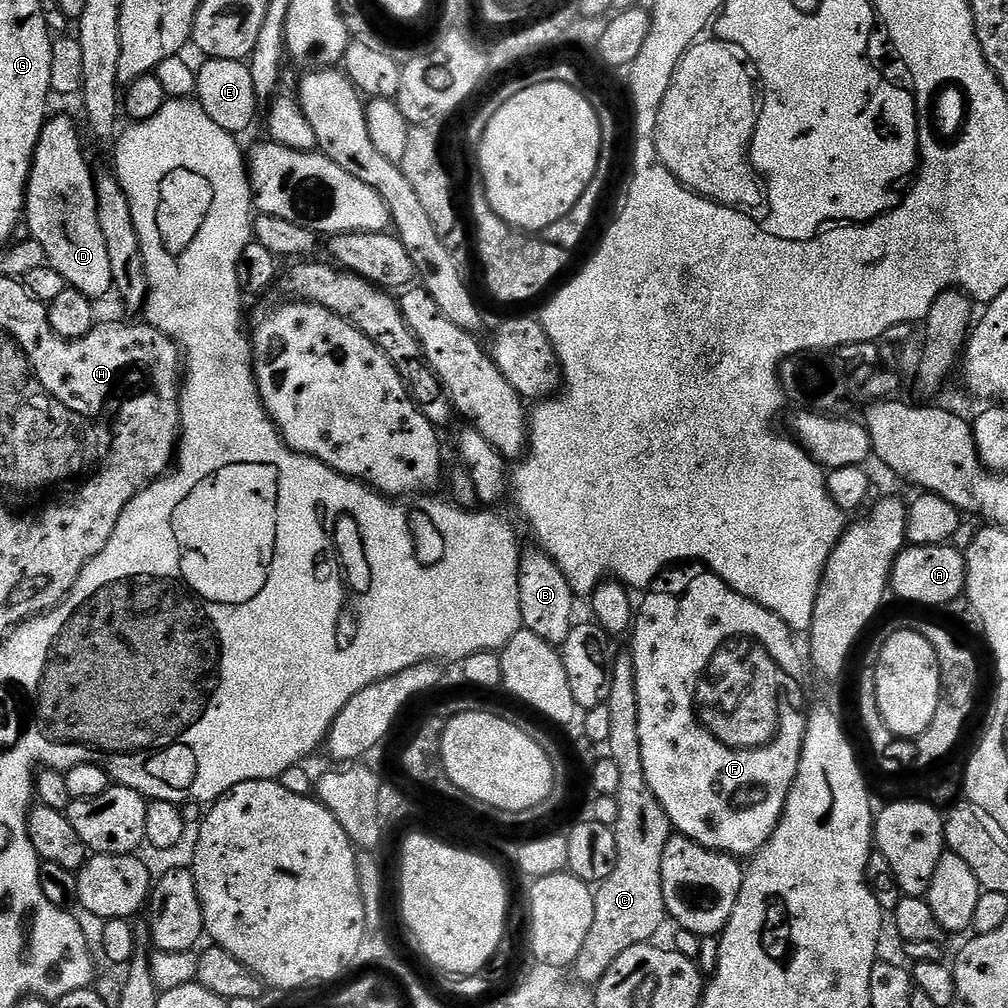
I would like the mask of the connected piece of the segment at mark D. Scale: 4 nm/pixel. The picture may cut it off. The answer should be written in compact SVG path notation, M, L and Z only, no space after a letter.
M56 116L44 121L38 146L34 150L32 169L28 175L28 191L24 194L26 228L44 247L43 259L52 265L66 281L69 288L86 294L88 299L99 302L107 292L113 291L110 274L110 254L106 251L106 238L102 238L102 226L98 222L98 198L94 171L84 157L84 144L80 141L80 128L68 116Z

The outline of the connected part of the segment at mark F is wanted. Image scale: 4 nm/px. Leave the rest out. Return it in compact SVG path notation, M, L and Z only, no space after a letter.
M692 562L687 566L673 566L661 572L652 583L647 596L648 600L642 601L641 604L639 601L634 627L630 633L630 655L636 671L638 694L638 738L642 746L642 770L646 770L646 782L654 798L658 798L662 810L666 810L673 829L679 835L690 838L703 848L713 848L716 852L726 852L737 858L751 858L760 851L770 834L774 834L782 810L786 806L790 786L798 774L802 742L808 729L808 724L796 724L798 716L796 712L792 712L798 694L794 680L799 680L798 686L806 686L806 666L798 666L798 661L802 659L801 649L788 646L790 642L786 642L786 636L794 636L794 633L773 612L738 594L721 576L715 576L699 562Z

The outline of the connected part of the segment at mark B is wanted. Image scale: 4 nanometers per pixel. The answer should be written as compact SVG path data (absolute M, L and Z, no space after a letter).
M543 550L535 551L525 551L520 557L518 602L522 606L523 631L538 634L538 638L547 644L563 646L574 627L572 615L576 612L578 600L559 566Z

